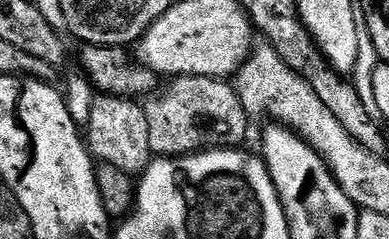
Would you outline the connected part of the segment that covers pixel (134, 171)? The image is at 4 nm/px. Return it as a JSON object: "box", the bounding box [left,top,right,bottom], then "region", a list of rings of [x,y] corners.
{"box":[85,94,153,177],"region":[[[100,94],[94,100],[92,115],[85,126],[85,139],[99,163],[117,165],[117,169],[125,169],[132,177],[146,171],[153,158],[146,110],[136,100],[124,99],[121,95]]]}

